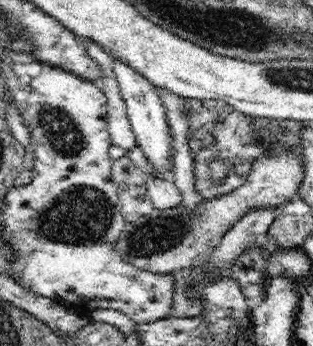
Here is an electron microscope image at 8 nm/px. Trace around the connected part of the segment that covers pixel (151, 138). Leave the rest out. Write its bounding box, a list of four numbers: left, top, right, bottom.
[112,57,172,178]

